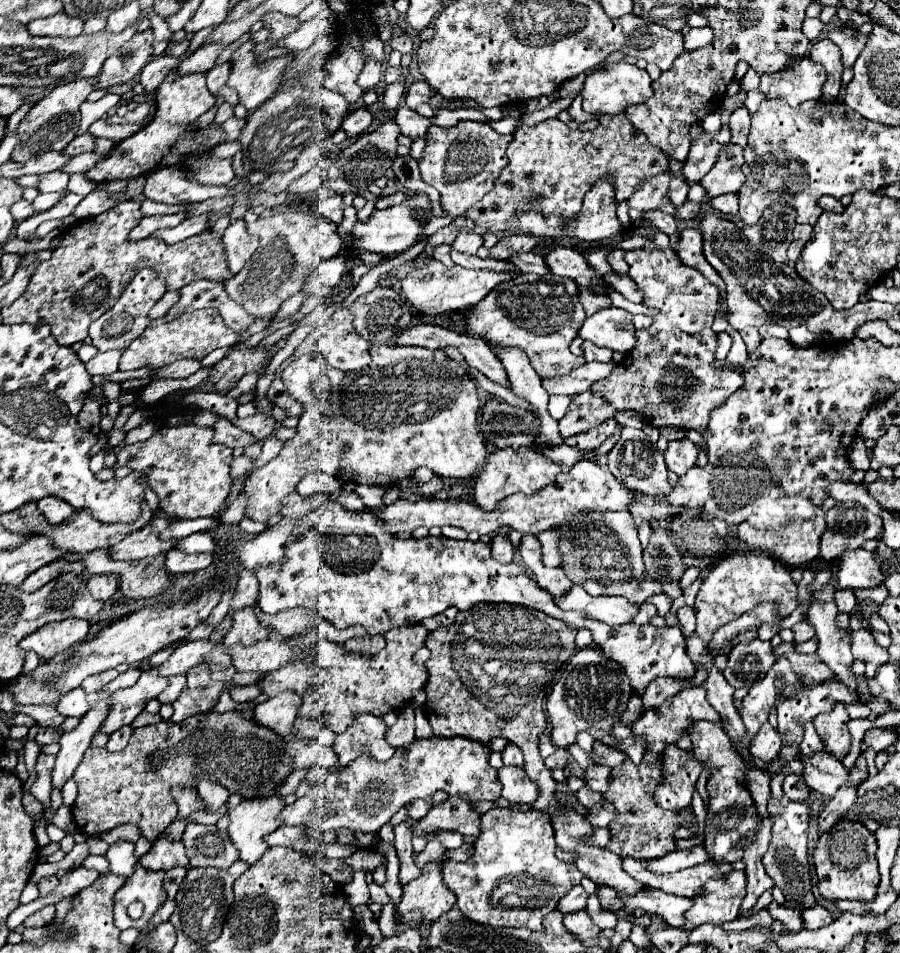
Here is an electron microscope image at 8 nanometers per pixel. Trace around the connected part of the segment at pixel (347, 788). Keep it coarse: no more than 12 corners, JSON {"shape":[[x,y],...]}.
{"shape":[[414,740],[334,768],[282,824],[376,832],[438,790],[496,802],[488,744]]}

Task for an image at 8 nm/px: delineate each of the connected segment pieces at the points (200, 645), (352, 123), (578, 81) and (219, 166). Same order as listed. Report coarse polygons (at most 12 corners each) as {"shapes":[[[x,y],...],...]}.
{"shapes":[[[180,644],[164,664],[142,662],[136,668],[156,668],[162,676],[186,674],[202,664],[216,644]],[[356,108],[346,116],[346,134],[360,136],[374,116],[368,108]],[[586,74],[564,82],[558,90],[560,96],[578,94],[582,90]],[[172,68],[150,124],[86,178],[130,180],[183,167],[198,184],[234,178],[221,125],[194,129],[216,98],[206,74]]]}

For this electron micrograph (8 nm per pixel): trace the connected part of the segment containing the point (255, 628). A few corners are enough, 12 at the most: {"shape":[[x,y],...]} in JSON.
{"shape":[[254,608],[234,614],[226,646],[252,646],[270,634],[254,616]]}

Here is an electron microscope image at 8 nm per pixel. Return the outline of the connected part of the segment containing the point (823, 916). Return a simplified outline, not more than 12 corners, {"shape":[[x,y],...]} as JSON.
{"shape":[[814,906],[802,912],[806,930],[830,924],[826,908]]}

